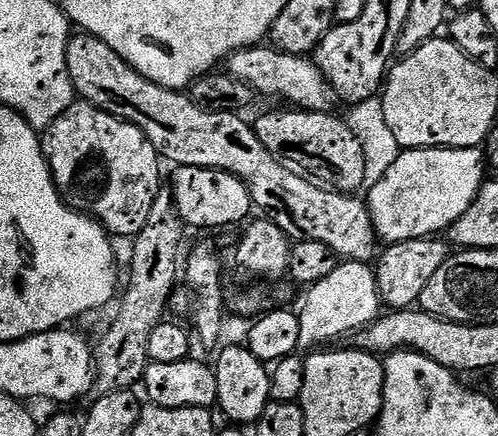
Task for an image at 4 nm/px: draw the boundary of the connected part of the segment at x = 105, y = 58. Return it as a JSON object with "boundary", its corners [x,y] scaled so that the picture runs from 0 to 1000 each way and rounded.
{"boundary":[[[153,76],[139,87],[133,149],[147,211],[167,234],[187,236],[197,250],[239,273],[253,273],[277,296],[285,296],[323,367],[337,372],[339,365],[353,383],[422,383],[436,392],[460,392],[496,424],[508,468],[520,482],[524,475],[530,482],[524,486],[536,500],[548,502],[580,544],[592,541],[596,530],[596,541],[647,553],[647,562],[663,562],[675,587],[693,596],[737,603],[757,592],[759,550],[737,463],[713,445],[665,436],[556,365],[542,351],[542,342],[534,342],[534,333],[526,333],[526,323],[518,323],[512,289],[500,275],[496,282],[494,275],[482,273],[490,268],[476,257],[416,255],[390,241],[390,232],[369,209],[343,209],[285,177],[285,167],[277,167],[253,140],[245,140],[245,131],[237,131],[237,122],[221,112],[221,103],[175,76]]]}

